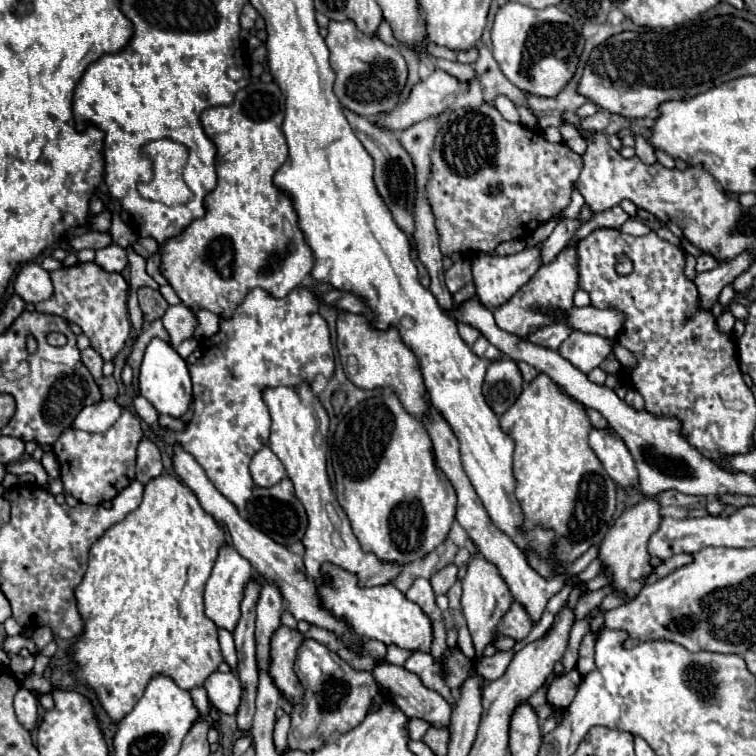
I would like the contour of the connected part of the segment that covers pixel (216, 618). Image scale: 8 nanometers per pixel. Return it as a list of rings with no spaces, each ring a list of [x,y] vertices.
[[[223,546],[205,586],[205,614],[215,622],[217,628],[233,632],[233,628],[237,626],[237,620],[241,616],[239,602],[243,598],[243,588],[251,576],[253,576],[251,564],[243,556],[239,556],[233,546]]]

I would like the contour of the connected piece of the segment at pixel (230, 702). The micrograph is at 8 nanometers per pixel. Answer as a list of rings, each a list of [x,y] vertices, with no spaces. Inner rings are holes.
[[[213,672],[205,684],[209,692],[211,704],[223,712],[223,714],[235,714],[239,708],[239,698],[241,698],[241,682],[237,680],[235,672]]]

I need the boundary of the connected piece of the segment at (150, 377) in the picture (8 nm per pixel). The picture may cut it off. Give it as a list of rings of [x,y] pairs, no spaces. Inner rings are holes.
[[[153,338],[149,342],[141,364],[141,372],[139,372],[139,390],[141,390],[141,396],[145,396],[159,414],[169,414],[173,418],[179,418],[189,410],[189,402],[191,402],[189,368],[169,342],[161,338]]]

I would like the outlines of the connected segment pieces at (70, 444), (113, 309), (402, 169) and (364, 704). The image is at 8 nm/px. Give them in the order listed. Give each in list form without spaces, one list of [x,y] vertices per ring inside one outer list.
[[[123,408],[119,420],[107,432],[91,434],[67,428],[53,444],[53,452],[61,466],[65,494],[77,498],[83,504],[101,504],[115,498],[135,480],[135,456],[141,436],[141,420],[127,408]]]
[[[79,262],[71,268],[61,268],[61,270],[53,270],[51,272],[51,282],[53,282],[53,296],[49,300],[43,300],[39,302],[35,308],[37,312],[43,312],[43,314],[55,314],[55,316],[61,316],[65,320],[71,320],[75,322],[83,334],[89,338],[91,342],[91,348],[95,352],[99,352],[99,356],[109,362],[113,360],[125,346],[127,338],[129,338],[129,330],[131,330],[131,320],[129,320],[129,314],[127,314],[127,292],[129,292],[129,284],[125,282],[125,278],[117,272],[105,272],[99,264],[95,262]]]
[[[343,108],[345,118],[349,120],[355,136],[361,140],[361,144],[365,146],[365,150],[371,154],[373,162],[375,162],[375,186],[379,196],[383,198],[385,206],[389,208],[395,224],[409,236],[411,242],[411,256],[413,262],[417,264],[417,270],[421,272],[421,284],[429,286],[429,274],[425,272],[425,266],[421,264],[421,260],[417,260],[417,248],[413,248],[413,228],[415,228],[415,220],[413,220],[413,204],[417,198],[417,180],[415,180],[415,168],[413,168],[413,160],[411,156],[405,152],[403,144],[399,142],[395,132],[389,132],[389,128],[381,128],[375,120],[369,120],[365,116],[357,116],[355,112],[349,112],[349,108]]]
[[[305,638],[301,642],[293,670],[303,686],[303,700],[301,704],[295,704],[291,712],[289,750],[311,754],[323,744],[331,742],[335,736],[349,732],[365,718],[375,694],[379,692],[371,672],[357,672],[345,660],[341,660],[337,652],[313,638]]]

